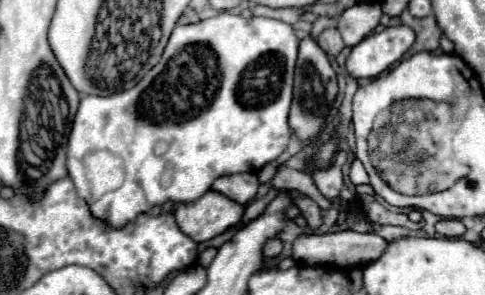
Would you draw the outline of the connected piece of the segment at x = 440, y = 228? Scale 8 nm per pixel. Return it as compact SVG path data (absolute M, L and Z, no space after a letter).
M440 219L436 223L436 233L442 237L462 237L466 227L460 219Z

